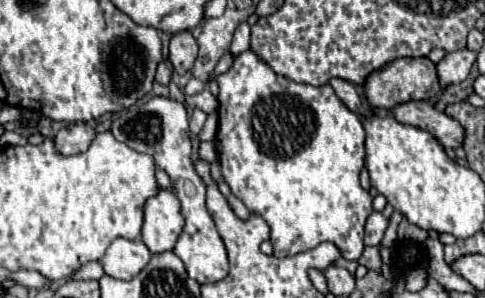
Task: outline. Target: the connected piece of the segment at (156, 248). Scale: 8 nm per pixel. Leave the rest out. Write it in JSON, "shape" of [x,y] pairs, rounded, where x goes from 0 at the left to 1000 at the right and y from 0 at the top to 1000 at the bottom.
{"shape":[[[330,634],[330,648],[301,674],[293,809],[318,849],[355,842],[363,795],[379,768],[379,728],[371,728],[371,681],[359,648]]]}

